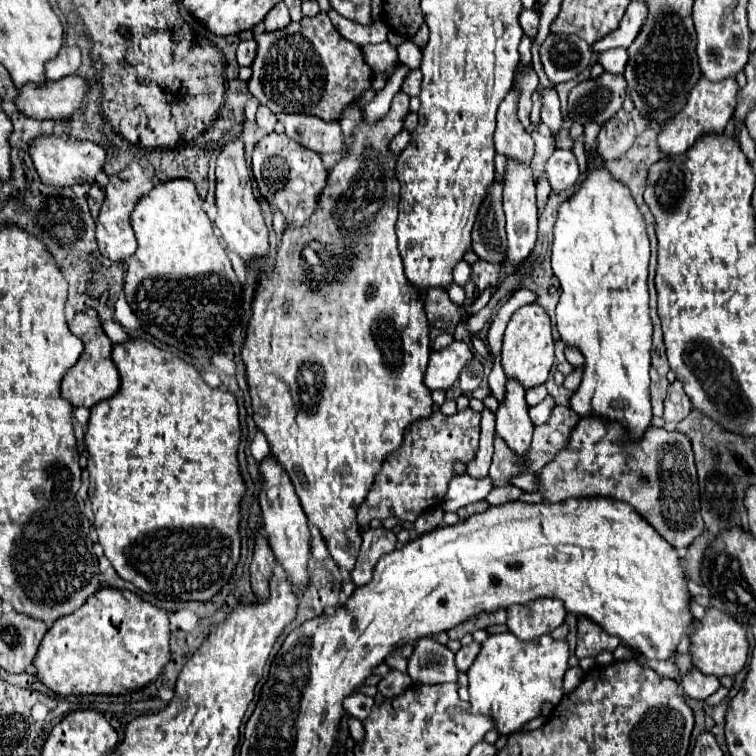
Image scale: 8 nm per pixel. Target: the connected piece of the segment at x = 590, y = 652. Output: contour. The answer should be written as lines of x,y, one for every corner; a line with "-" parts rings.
580,617
578,621
578,647
576,657
596,657
600,651
614,651
620,645
620,639
608,635
600,625
590,621
588,617

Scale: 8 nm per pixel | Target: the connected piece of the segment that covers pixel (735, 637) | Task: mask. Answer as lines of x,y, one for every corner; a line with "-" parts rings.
708,607
706,615
698,621
698,625
694,625
690,633
690,655
692,655
694,667
698,667
702,673
716,675
716,677
722,677
722,675
734,677
748,659
746,631
730,615
718,611
716,607

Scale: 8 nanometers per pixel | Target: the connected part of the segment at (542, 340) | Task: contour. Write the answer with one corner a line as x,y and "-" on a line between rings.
532,303
512,315
502,339
500,363
506,373
506,379
516,379
524,389
532,389
546,383
554,363
554,341
550,333
550,317
542,307

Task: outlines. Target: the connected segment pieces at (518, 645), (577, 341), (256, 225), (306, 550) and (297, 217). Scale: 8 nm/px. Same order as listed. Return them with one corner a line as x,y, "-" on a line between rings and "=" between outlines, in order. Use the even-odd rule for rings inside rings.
510,633
488,635
482,643
482,649
476,657
476,663
468,669
468,691
470,691
470,711
484,713
494,717
496,731
508,735
510,731
520,731
524,723
538,717
542,703
560,703
562,699
562,677
568,669
568,643
566,639
552,639
550,635
542,635
530,643
522,643
=
586,151
586,179
582,185
558,207
552,243
552,271
560,279
562,295
556,307
558,333
566,345
578,347
584,355
584,377
578,391
570,399
576,415
600,415
600,407
620,407
622,421
628,423
632,439
640,439
652,419
650,407
650,345
652,321
648,305
648,259
650,241
646,235
644,217
630,193
630,189
612,177
602,165
598,151
=
242,139
228,141
216,159
216,207
218,215
214,225
226,241
228,251
238,253
244,261
250,261
252,257
264,257
268,253
268,229
252,189
252,175
246,165
=
270,455
258,463
258,471
262,475
262,489
258,495
260,509
262,509
262,519
264,519
264,529
270,541
270,547
276,555
276,559
282,563
286,573
292,577
294,585
304,587
306,585
306,565
310,559
310,533
308,533
308,519
302,511
300,499
294,491
294,485
282,465
=
270,133
256,145
252,155
252,171
260,193
270,205
282,211
288,225
296,227
300,227
314,213
318,193
322,191
328,175
318,153
294,143
284,133

